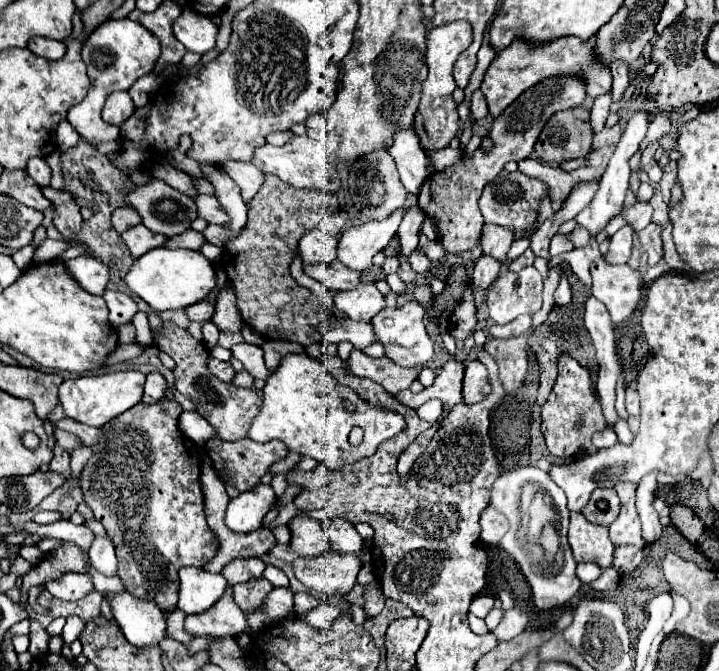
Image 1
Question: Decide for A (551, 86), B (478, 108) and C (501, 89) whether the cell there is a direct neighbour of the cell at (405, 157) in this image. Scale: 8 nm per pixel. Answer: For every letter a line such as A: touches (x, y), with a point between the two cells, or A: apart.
A: touches (421, 185)
B: apart
C: apart

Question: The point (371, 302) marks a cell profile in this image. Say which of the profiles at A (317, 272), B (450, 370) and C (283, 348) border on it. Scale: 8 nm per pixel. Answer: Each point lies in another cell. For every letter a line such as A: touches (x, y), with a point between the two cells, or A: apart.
A: touches (349, 287)
B: apart
C: apart

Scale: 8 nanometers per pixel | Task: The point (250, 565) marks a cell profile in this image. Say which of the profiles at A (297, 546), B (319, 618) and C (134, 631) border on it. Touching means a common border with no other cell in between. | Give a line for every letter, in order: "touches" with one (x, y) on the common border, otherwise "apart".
A: apart
B: apart
C: apart

